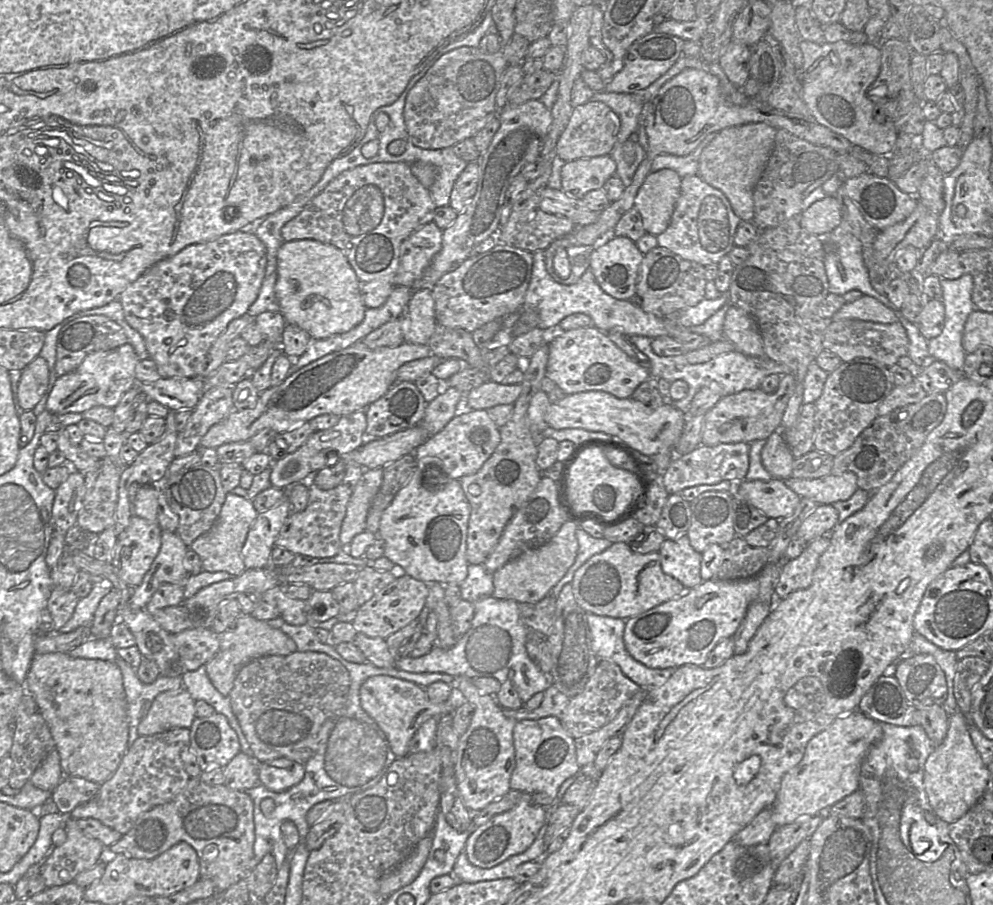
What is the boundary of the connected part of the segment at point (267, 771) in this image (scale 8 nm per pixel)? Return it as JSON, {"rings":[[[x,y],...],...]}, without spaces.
{"rings":[[[287,758],[258,763],[259,782],[274,792],[297,785],[305,776],[305,765]]]}

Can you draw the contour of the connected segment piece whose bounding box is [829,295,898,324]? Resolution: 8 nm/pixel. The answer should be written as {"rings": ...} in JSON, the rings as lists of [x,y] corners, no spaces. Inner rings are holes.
{"rings":[[[863,295],[851,303],[845,303],[829,322],[843,319],[859,319],[883,324],[898,321],[897,316],[891,309],[868,295]]]}

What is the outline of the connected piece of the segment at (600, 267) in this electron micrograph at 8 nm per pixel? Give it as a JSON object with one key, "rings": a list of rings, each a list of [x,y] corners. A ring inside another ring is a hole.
{"rings":[[[607,237],[594,247],[589,270],[604,292],[619,300],[632,300],[643,256],[631,239]]]}

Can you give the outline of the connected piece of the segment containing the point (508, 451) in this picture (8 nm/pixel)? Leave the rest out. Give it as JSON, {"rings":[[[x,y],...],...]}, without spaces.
{"rings":[[[545,342],[524,365],[520,365],[519,369],[524,373],[522,391],[513,404],[511,417],[500,427],[500,443],[475,474],[458,480],[471,507],[466,540],[466,559],[469,564],[483,565],[507,523],[530,498],[542,478],[536,465],[537,443],[529,427],[527,410],[532,396],[540,389],[541,380],[545,377],[548,354],[548,344]]]}

